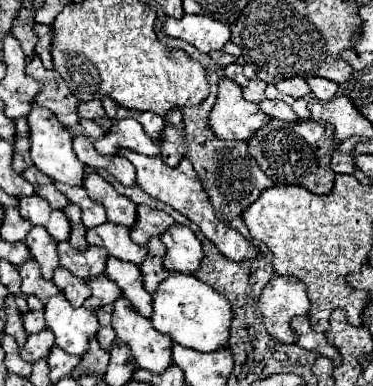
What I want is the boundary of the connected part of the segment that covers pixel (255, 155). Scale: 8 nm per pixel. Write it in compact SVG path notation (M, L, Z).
M271 119L265 127L261 127L251 139L247 139L247 153L251 151L251 159L257 159L263 169L269 169L269 177L281 177L281 185L301 185L311 193L329 193L333 187L333 171L331 171L331 153L337 143L331 139L331 127L327 123L319 123L313 119L299 121L279 121Z

